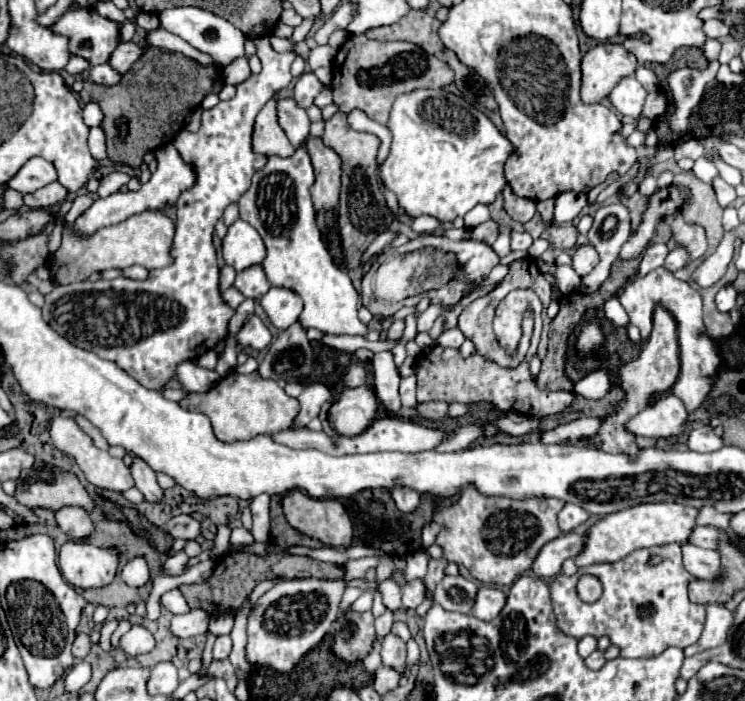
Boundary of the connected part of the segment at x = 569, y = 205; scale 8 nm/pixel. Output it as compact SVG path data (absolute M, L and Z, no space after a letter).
M566 191L554 199L554 221L566 223L580 215L580 211L586 207L586 195L576 191Z

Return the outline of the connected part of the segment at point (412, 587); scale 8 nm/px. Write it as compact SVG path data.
M414 579L402 587L402 605L406 609L416 609L424 601L424 583L422 579Z

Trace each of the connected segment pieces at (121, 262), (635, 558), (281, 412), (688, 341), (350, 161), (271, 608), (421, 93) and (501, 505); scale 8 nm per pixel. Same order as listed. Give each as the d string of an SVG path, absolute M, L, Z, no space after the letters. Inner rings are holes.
M144 211L142 215L132 215L126 223L118 223L114 227L104 227L102 231L90 235L90 239L78 239L72 231L72 225L64 227L62 245L52 259L48 259L52 281L58 285L76 283L88 279L92 273L100 273L106 269L126 269L130 265L142 265L146 269L158 269L172 265L172 239L174 239L174 221L166 217L162 211Z
M670 543L660 547L636 549L616 563L580 567L578 573L572 577L560 573L550 583L550 601L556 615L556 625L562 633L578 641L586 635L592 635L596 639L606 635L610 637L612 645L620 649L620 657L648 659L660 655L668 647L684 649L698 641L704 627L706 607L690 603L690 579L694 577L682 567L680 545ZM654 553L662 555L662 563L656 567L648 567L646 561ZM586 573L596 575L604 585L604 593L596 603L584 603L576 593L576 583Z
M234 371L228 377L220 379L210 391L190 393L186 399L180 401L180 407L186 411L208 415L214 427L214 435L224 443L234 443L240 439L252 439L256 435L272 435L278 431L292 429L294 419L300 411L298 399L286 395L276 381L262 379L258 371L250 375Z
M658 267L658 269L650 271L648 275L626 285L620 295L620 303L628 311L630 323L640 329L640 335L644 341L650 337L652 313L658 305L664 307L674 317L676 327L678 327L676 335L678 335L678 347L680 347L680 375L672 387L672 393L678 395L686 403L688 413L698 409L702 405L702 401L708 397L708 393L712 391L712 385L716 381L718 367L720 367L720 355L718 355L716 345L714 345L712 337L708 335L706 325L702 321L702 297L698 295L698 291L694 287L690 287L690 283L676 279L664 267Z
M338 111L326 121L326 131L322 141L332 147L342 157L342 193L338 205L338 227L342 237L342 249L346 257L346 267L354 269L362 261L362 253L368 245L386 231L396 219L386 205L386 199L378 187L378 163L376 153L380 147L380 139L372 133L358 133L348 127L346 115Z
M364 557L358 561L348 561L344 579L294 579L278 581L270 591L266 591L252 607L248 615L248 661L252 665L268 665L276 671L290 671L304 653L316 647L328 633L330 625L338 617L338 605L342 599L344 583L348 579L364 577L370 567L376 567L376 557Z
M416 89L416 91L410 91L410 93L404 93L400 95L396 101L394 101L394 107L392 107L392 113L390 113L390 121L388 121L388 129L392 131L392 147L390 147L390 155L388 159L382 163L380 167L380 177L382 181L386 183L386 187L390 191L396 193L398 197L398 203L406 209L406 213L410 217L420 217L420 215L434 215L438 217L440 221L454 221L458 215L466 215L474 205L478 203L494 203L496 201L496 195L504 191L506 187L506 179L504 179L504 165L508 161L508 157L514 153L514 145L508 141L508 137L480 111L476 109L474 105L470 105L466 99L454 95L454 93L448 93L444 89Z
M472 487L462 493L462 497L448 505L434 509L434 521L442 527L436 543L442 547L446 559L452 563L458 563L470 571L472 577L486 585L512 585L516 577L520 577L524 571L530 569L530 563L536 559L542 545L556 539L560 535L558 527L558 511L564 507L560 499L486 499L484 495L478 495Z

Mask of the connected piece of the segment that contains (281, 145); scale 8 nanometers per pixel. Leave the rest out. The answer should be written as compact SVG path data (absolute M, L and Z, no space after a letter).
M272 97L262 111L256 117L256 125L254 125L254 137L252 137L252 145L256 153L262 155L292 155L296 149L294 145L288 141L284 129L278 123L278 113L276 113L276 103L278 97Z

